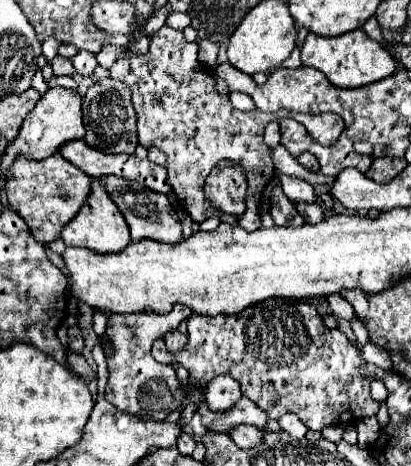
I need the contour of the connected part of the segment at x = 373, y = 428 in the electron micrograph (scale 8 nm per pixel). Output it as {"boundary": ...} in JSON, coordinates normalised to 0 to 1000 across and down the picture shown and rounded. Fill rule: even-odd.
{"boundary":[[[912,893],[883,897],[883,901],[869,910],[869,931],[873,931],[869,957],[873,957],[873,961],[903,957],[903,953],[922,940],[922,923],[927,923],[927,918],[922,918],[922,906],[917,906]]]}

